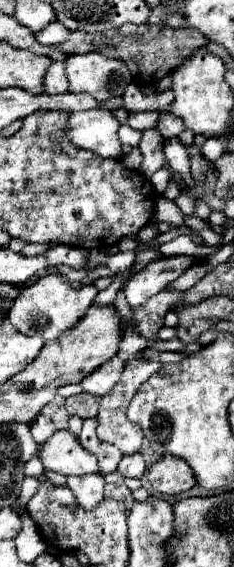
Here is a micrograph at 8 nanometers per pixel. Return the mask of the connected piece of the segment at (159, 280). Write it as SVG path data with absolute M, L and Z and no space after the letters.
M188 255L166 257L166 259L158 259L158 261L152 261L150 265L146 265L140 273L136 273L128 281L128 285L124 289L129 306L132 309L137 308L152 295L162 291L170 281L178 279L190 265L192 265L192 257L188 257Z

